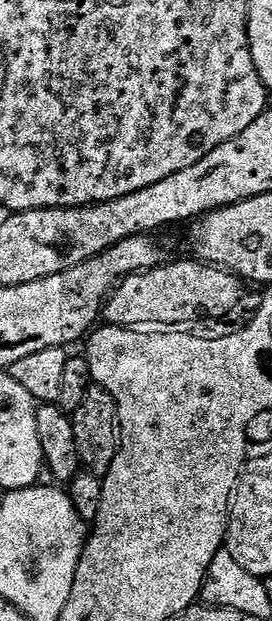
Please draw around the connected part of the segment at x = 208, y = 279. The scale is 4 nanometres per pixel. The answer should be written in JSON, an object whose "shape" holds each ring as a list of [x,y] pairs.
{"shape":[[[171,260],[157,269],[134,273],[119,281],[104,302],[105,324],[120,325],[123,329],[182,327],[185,321],[197,317],[222,317],[232,312],[242,297],[243,282],[221,267],[189,260]]]}

